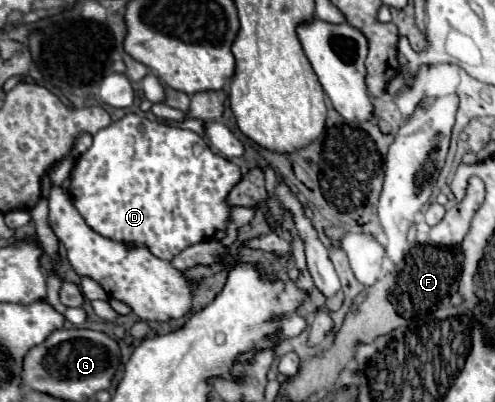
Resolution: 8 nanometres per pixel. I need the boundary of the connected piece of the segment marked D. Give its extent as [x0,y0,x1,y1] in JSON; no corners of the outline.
[69,114,241,260]

